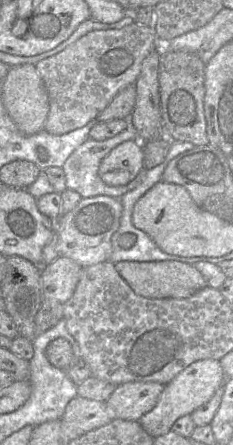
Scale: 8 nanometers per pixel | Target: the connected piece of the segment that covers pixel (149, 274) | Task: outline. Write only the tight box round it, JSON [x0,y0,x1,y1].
[114,261,208,299]

